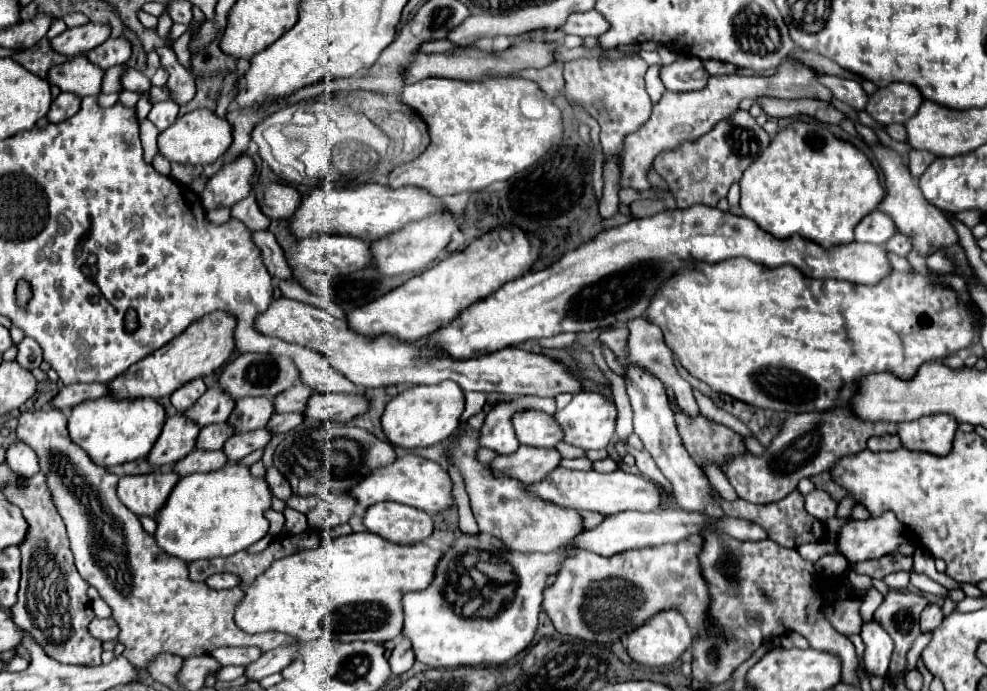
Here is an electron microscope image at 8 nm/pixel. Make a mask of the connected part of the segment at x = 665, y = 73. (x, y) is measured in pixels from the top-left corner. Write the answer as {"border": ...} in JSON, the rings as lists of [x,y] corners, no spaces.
{"border":[[[682,54],[674,64],[660,68],[660,80],[670,92],[694,92],[702,90],[708,80],[708,72],[702,66],[702,60]]]}

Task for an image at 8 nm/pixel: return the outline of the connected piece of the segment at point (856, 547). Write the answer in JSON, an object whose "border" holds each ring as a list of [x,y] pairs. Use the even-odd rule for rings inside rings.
{"border":[[[886,512],[864,522],[850,520],[848,524],[844,524],[838,532],[836,550],[850,564],[856,564],[896,552],[904,540],[904,526],[892,512]]]}

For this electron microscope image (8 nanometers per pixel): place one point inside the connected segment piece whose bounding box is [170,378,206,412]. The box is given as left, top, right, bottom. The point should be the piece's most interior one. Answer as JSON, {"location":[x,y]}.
{"location":[186,396]}

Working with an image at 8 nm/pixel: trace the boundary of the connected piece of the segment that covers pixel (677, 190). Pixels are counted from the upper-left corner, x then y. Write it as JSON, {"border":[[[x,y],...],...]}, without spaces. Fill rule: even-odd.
{"border":[[[738,110],[734,128],[726,118],[696,142],[684,142],[678,146],[678,150],[662,152],[654,160],[654,168],[670,184],[678,208],[690,208],[696,204],[716,206],[718,200],[726,198],[730,186],[742,178],[744,170],[766,150],[768,144],[770,136],[764,132],[764,128],[758,126],[748,112]]]}

